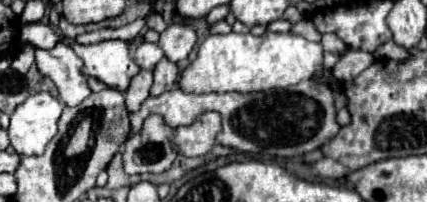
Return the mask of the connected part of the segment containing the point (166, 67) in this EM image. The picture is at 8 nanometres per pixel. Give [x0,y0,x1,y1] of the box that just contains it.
[151,57,179,95]

